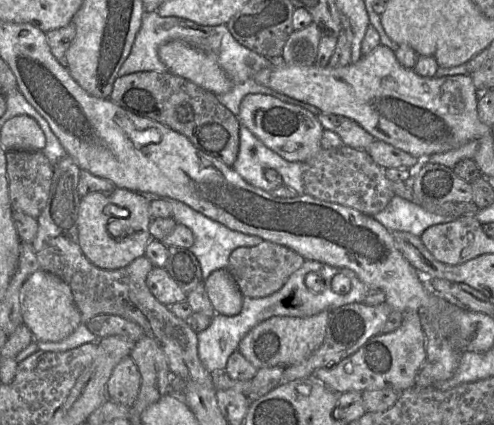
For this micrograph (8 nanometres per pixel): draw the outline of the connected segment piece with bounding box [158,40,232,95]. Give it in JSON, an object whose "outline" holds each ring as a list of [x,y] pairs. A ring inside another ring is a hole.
{"outline":[[[178,40],[167,42],[158,49],[160,60],[169,72],[190,80],[214,93],[225,94],[232,89],[232,82],[214,56]]]}

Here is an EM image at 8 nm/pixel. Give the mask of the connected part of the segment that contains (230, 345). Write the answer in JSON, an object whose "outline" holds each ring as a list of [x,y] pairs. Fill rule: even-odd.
{"outline":[[[305,260],[303,266],[293,273],[277,292],[262,298],[244,297],[242,310],[235,316],[216,313],[211,318],[209,327],[197,333],[200,361],[209,372],[222,372],[231,354],[238,349],[240,341],[261,322],[274,316],[309,317],[325,310],[335,310],[346,304],[361,303],[365,301],[368,290],[357,274],[349,268]],[[339,274],[345,275],[350,280],[350,289],[346,293],[337,293],[332,289],[332,280]]]}

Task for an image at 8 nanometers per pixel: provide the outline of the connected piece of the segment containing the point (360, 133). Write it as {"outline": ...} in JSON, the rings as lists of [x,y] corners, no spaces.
{"outline":[[[321,113],[317,119],[326,130],[331,130],[338,134],[344,145],[354,148],[366,150],[367,147],[376,140],[356,121],[337,114]]]}

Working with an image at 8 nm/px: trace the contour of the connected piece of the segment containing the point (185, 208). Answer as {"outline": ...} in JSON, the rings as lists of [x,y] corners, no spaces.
{"outline":[[[141,193],[150,202],[163,199],[170,203],[173,215],[172,217],[178,224],[187,226],[194,235],[194,244],[189,248],[198,259],[204,281],[216,270],[226,269],[229,263],[231,253],[240,247],[254,247],[261,244],[264,240],[258,236],[247,235],[233,231],[223,224],[216,222],[202,213],[192,209],[190,206],[171,198],[162,198],[153,193]]]}

